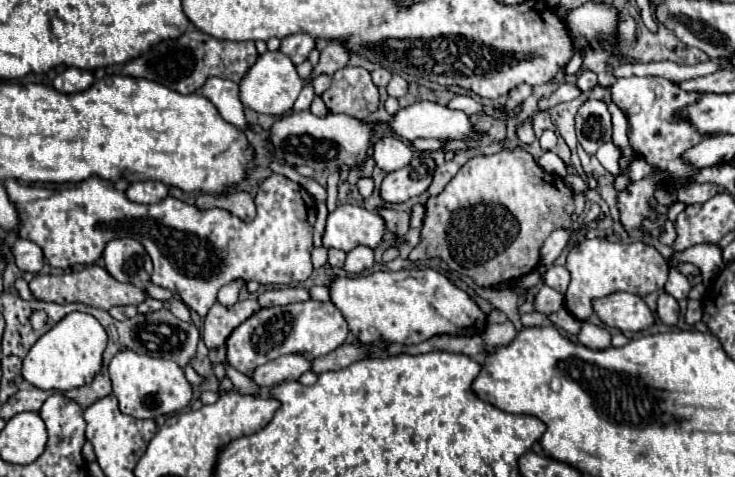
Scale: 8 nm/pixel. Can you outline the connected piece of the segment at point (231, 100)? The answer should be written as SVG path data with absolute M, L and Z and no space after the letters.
M209 77L201 85L199 93L217 107L219 115L227 123L233 123L243 129L249 127L249 123L245 121L245 115L243 115L243 105L237 95L237 83L233 83L229 79L221 79L221 77Z

